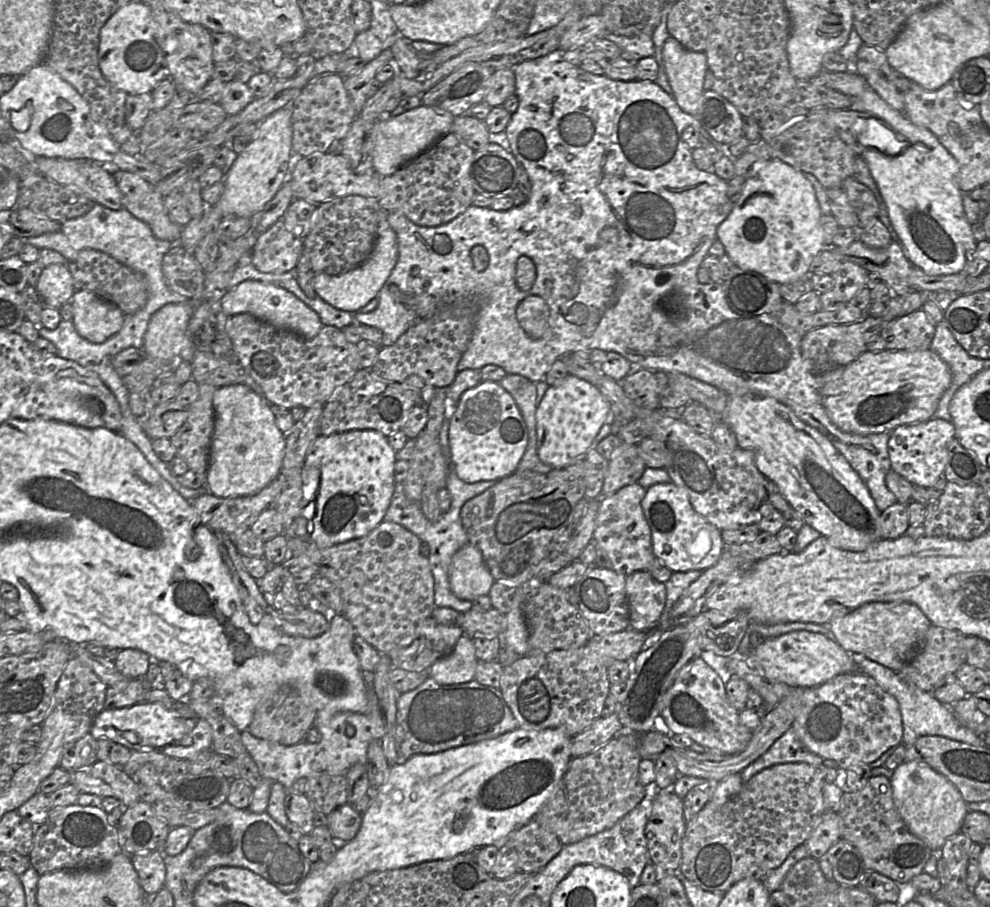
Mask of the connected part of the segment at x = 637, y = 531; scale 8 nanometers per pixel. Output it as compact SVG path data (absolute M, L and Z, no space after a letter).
M636 482L624 486L610 496L600 498L592 542L606 552L613 565L612 569L625 576L635 571L648 571L655 559L651 530L641 505L646 490Z

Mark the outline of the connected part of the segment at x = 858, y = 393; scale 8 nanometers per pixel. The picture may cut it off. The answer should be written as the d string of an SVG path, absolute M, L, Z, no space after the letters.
M931 349L865 351L843 368L840 378L822 386L821 396L829 418L842 431L878 434L933 418L951 380L950 368Z

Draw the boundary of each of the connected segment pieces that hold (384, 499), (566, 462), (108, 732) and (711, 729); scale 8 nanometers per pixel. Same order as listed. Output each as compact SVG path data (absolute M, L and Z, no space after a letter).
M362 429L362 430L349 430L341 433L334 433L331 435L319 435L312 445L309 447L304 462L304 468L318 468L320 470L319 487L316 493L316 497L312 501L306 501L305 496L301 500L301 515L305 516L309 513L314 513L312 518L312 529L308 537L298 537L303 540L308 540L315 543L319 548L328 548L336 544L344 543L346 541L357 539L367 535L375 527L377 527L384 519L385 513L390 505L394 490L394 466L397 461L397 452L390 446L387 436L374 429Z
M568 375L549 386L536 408L538 458L553 469L565 468L584 459L607 419L610 419L610 406L599 389L585 380Z
M140 702L134 705L103 709L93 720L90 732L96 739L110 739L131 751L154 750L163 754L190 760L200 752L212 748L212 731L207 721L200 717L184 717L161 703Z
M702 657L684 666L663 697L660 716L672 733L687 734L708 750L728 754L743 751L752 738L752 731L744 726L737 711L729 702L725 683Z

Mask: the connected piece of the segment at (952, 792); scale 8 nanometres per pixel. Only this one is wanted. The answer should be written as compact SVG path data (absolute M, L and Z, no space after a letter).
M904 761L890 778L893 801L908 830L924 841L933 852L939 852L945 841L961 831L968 803L944 775L926 762Z

